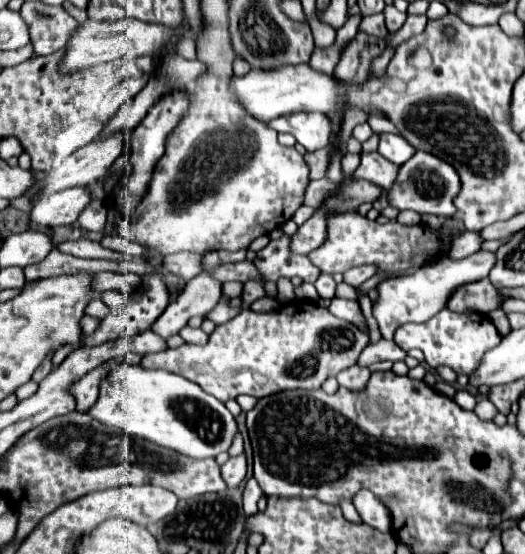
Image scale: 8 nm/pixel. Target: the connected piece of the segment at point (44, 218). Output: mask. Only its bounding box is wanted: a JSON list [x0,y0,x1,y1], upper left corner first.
[30,187,90,227]

